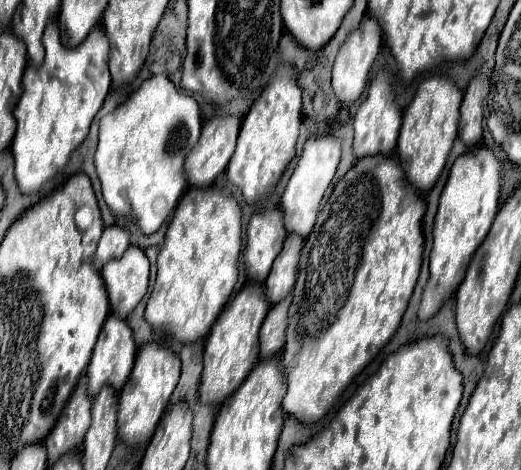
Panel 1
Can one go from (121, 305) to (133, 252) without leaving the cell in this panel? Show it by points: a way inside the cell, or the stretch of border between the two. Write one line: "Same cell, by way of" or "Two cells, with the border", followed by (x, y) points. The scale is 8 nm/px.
Same cell, by way of (122, 305), (141, 283)

